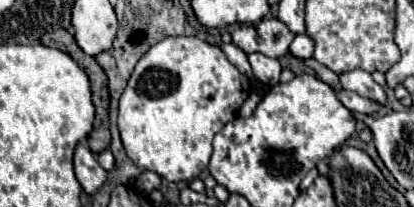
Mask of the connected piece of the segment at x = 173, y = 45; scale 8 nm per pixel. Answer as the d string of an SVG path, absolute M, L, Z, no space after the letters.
M188 36L164 38L140 58L128 86L120 96L118 130L124 150L138 168L154 170L168 182L194 180L204 168L208 168L214 134L218 134L230 120L238 116L238 110L250 92L252 86L246 76L228 62L218 46Z

